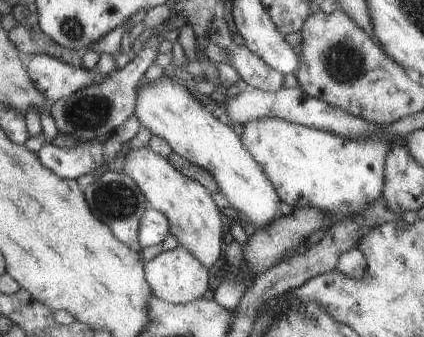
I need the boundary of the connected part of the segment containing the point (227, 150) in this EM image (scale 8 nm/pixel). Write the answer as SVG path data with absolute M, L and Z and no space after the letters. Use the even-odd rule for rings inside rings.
M163 76L138 85L135 115L152 135L166 139L174 152L212 173L218 189L226 196L230 206L242 215L239 221L248 230L262 229L281 215L281 199L272 181L266 177L248 148L244 147L241 137L230 126L214 117L206 105L190 93L189 87L182 80Z

